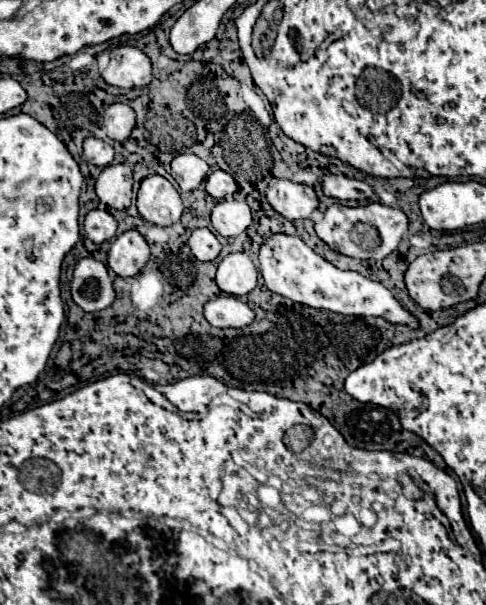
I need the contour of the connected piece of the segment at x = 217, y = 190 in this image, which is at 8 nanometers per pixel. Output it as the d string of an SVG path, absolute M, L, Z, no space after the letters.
M213 171L207 181L205 181L205 189L211 197L215 199L225 199L225 197L231 197L235 191L237 191L237 183L235 179L225 173L225 171Z

